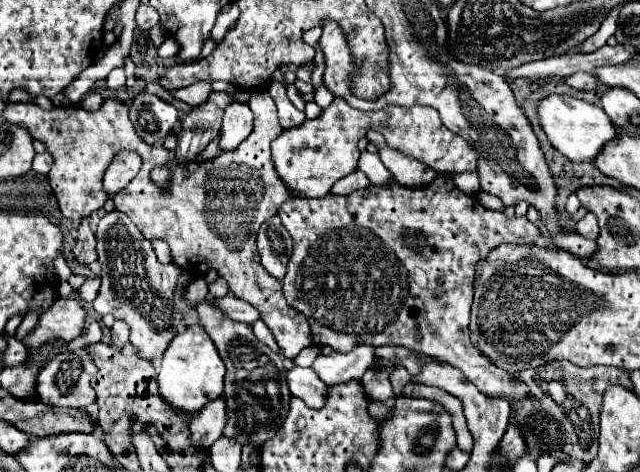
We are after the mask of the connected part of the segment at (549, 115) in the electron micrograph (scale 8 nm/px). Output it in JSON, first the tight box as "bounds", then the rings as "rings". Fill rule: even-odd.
{"bounds":[537,95,617,163],"rings":[[[547,95],[545,99],[539,101],[537,115],[549,143],[557,151],[561,151],[567,159],[577,161],[577,163],[593,161],[595,155],[603,149],[603,145],[617,137],[615,125],[609,121],[607,113],[601,107],[569,97],[569,95]]]}

